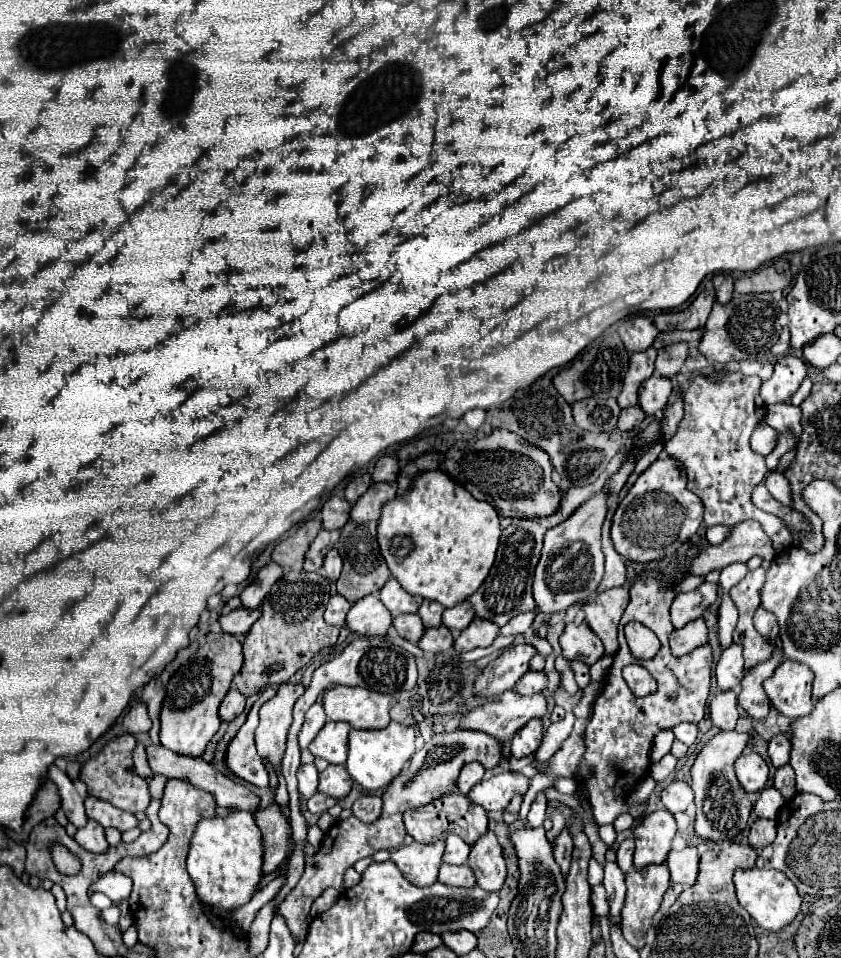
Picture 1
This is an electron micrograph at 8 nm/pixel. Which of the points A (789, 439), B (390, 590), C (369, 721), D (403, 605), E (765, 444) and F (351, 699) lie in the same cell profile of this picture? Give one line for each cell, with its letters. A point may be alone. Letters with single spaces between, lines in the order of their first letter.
A
B D
C F
E

